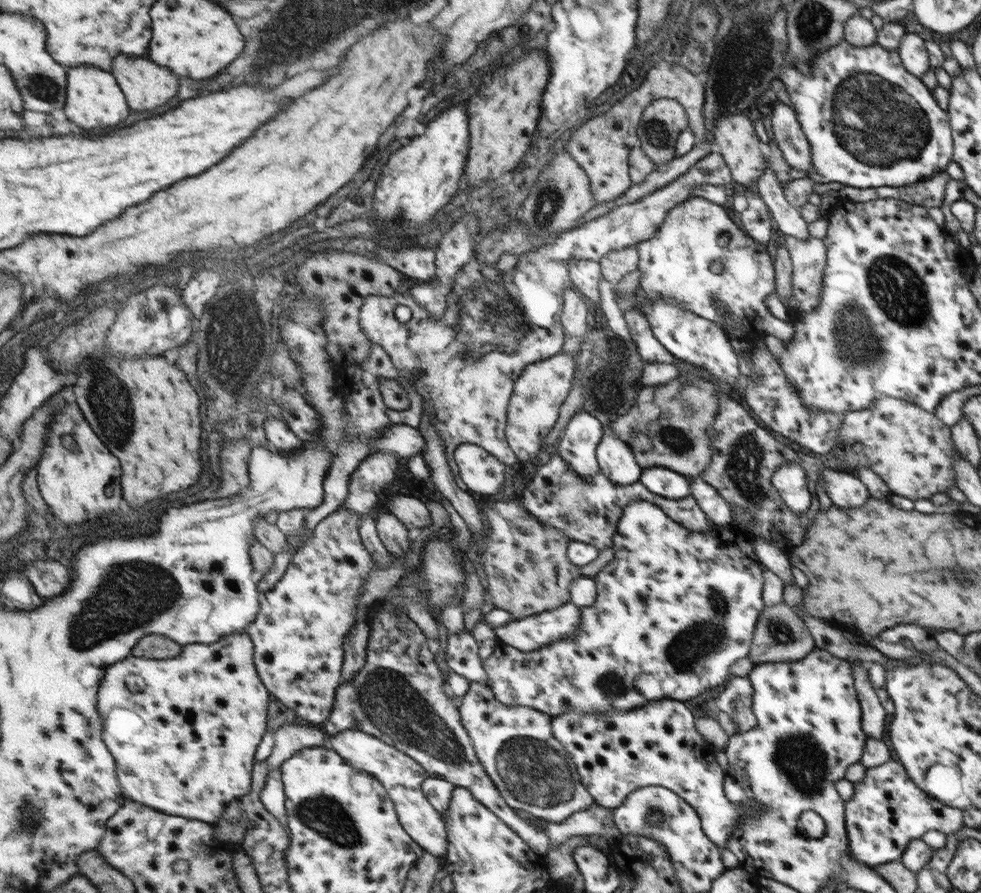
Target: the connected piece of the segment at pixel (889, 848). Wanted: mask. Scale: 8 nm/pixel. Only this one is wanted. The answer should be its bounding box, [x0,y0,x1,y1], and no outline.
[844,762,963,868]

